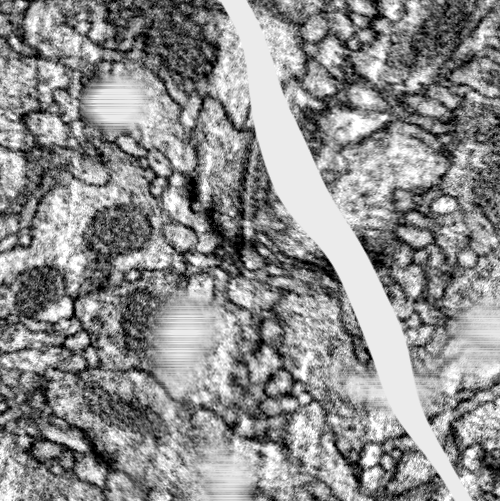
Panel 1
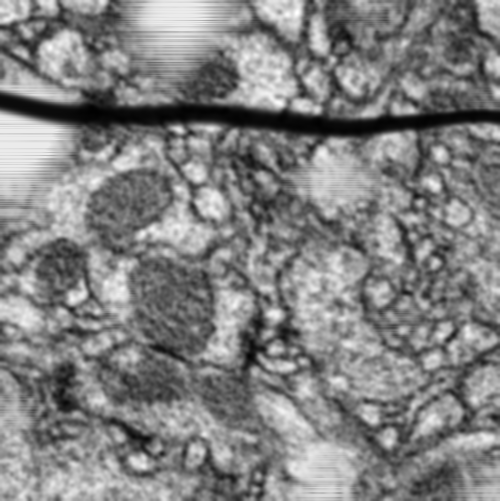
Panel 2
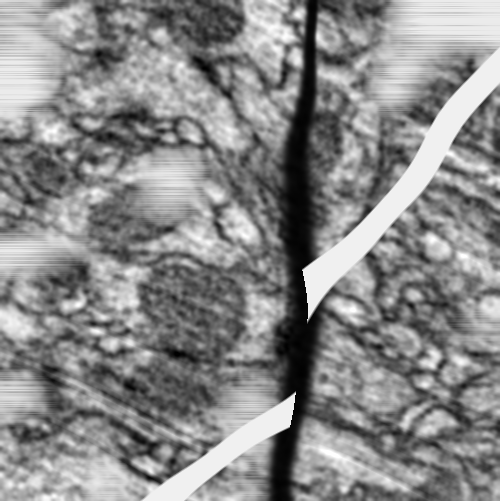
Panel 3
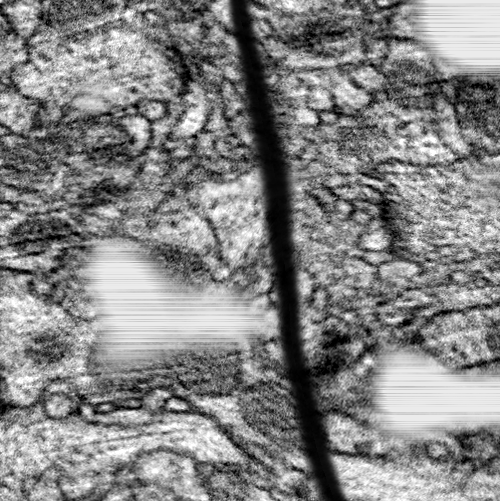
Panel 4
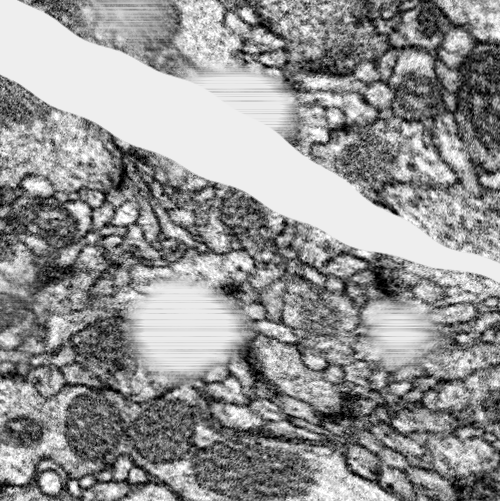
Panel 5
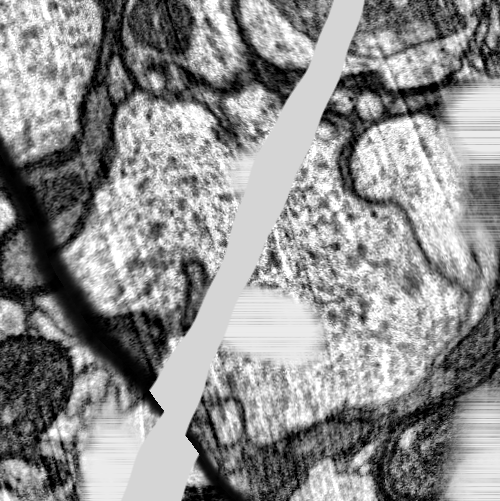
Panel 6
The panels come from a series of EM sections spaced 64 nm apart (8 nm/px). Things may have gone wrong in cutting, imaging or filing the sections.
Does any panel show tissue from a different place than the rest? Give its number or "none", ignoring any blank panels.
6

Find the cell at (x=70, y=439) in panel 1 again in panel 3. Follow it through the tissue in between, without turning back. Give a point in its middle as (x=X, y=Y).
(x=126, y=440)

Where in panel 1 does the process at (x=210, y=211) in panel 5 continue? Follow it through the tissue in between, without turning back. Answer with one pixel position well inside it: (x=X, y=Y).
(x=358, y=223)

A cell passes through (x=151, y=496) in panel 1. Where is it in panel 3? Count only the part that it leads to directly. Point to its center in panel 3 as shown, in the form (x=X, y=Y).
(x=236, y=466)

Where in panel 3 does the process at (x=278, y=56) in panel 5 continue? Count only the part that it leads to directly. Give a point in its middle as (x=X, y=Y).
(x=324, y=39)

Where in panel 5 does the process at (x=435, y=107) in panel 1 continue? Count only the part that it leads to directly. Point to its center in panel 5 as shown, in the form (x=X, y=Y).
(x=380, y=95)

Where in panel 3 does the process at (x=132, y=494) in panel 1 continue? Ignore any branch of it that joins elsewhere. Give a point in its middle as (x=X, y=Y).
(x=186, y=457)

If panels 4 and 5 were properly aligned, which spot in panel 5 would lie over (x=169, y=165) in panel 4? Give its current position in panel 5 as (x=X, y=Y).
(x=104, y=248)

